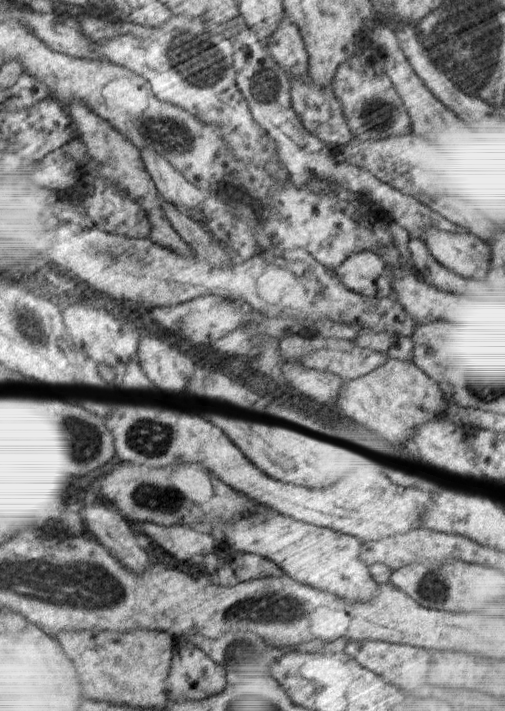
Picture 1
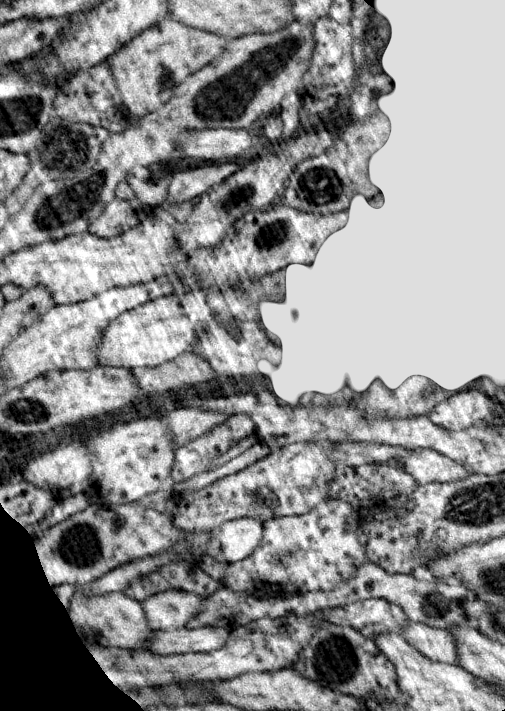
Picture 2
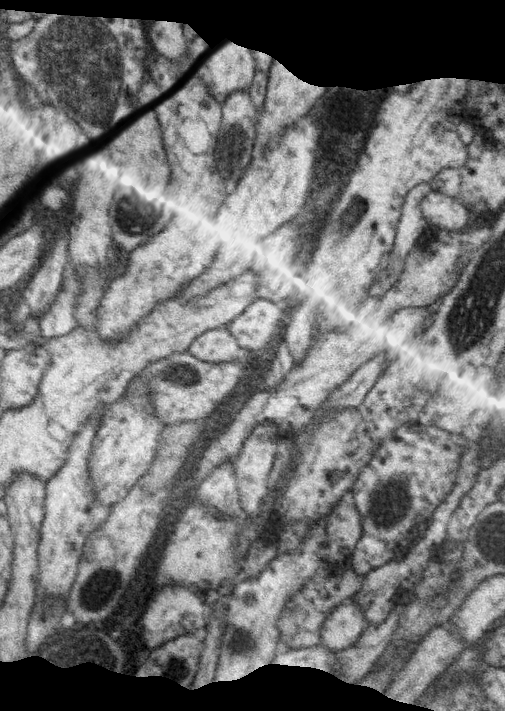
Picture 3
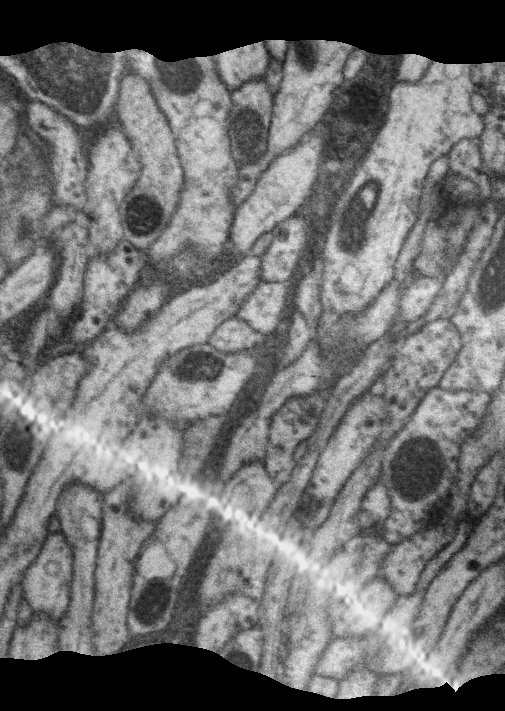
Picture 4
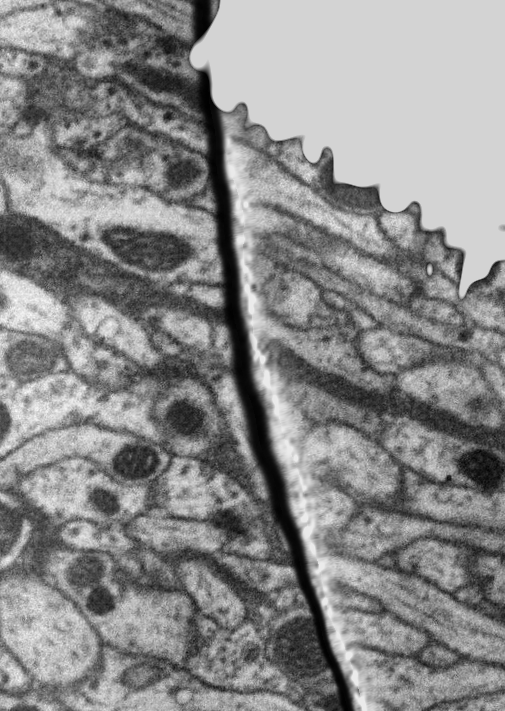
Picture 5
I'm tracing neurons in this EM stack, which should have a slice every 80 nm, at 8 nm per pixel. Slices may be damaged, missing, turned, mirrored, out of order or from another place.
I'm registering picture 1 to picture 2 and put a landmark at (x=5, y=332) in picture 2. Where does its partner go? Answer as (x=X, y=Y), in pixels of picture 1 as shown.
(x=411, y=547)

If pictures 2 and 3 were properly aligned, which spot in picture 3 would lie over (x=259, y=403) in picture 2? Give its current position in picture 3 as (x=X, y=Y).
(x=258, y=411)

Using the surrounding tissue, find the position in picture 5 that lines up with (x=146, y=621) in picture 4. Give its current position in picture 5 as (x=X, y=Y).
(x=497, y=468)

